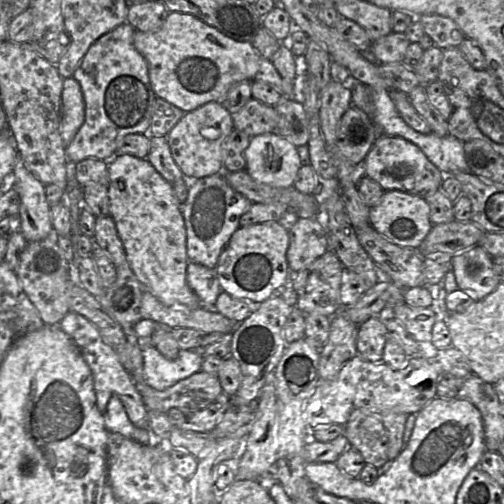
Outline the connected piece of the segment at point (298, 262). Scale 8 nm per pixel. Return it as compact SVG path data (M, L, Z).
M299 218L289 234L287 260L291 273L307 268L328 251L326 229L318 218Z

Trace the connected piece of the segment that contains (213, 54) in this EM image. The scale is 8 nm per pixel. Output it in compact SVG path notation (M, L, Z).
M169 12L165 22L155 31L135 31L133 44L148 64L150 85L156 98L161 98L184 112L225 98L229 89L240 81L261 81L273 85L284 97L294 97L294 85L285 81L270 60L263 58L250 42L236 41L197 17Z

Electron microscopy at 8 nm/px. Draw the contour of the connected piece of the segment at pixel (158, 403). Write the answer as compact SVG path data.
M200 371L179 381L174 386L157 391L147 383L135 383L148 411L167 414L171 409L198 412L215 403L223 388L218 375Z

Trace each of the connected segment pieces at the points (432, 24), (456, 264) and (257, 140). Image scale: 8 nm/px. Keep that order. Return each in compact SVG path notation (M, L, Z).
M421 15L416 17L425 33L440 49L456 48L466 38L458 25L450 18L440 15Z
M481 245L455 255L452 263L458 288L474 301L484 299L501 283L494 270L493 257Z
M276 132L251 137L245 158L253 180L276 188L294 186L303 165L297 147Z

